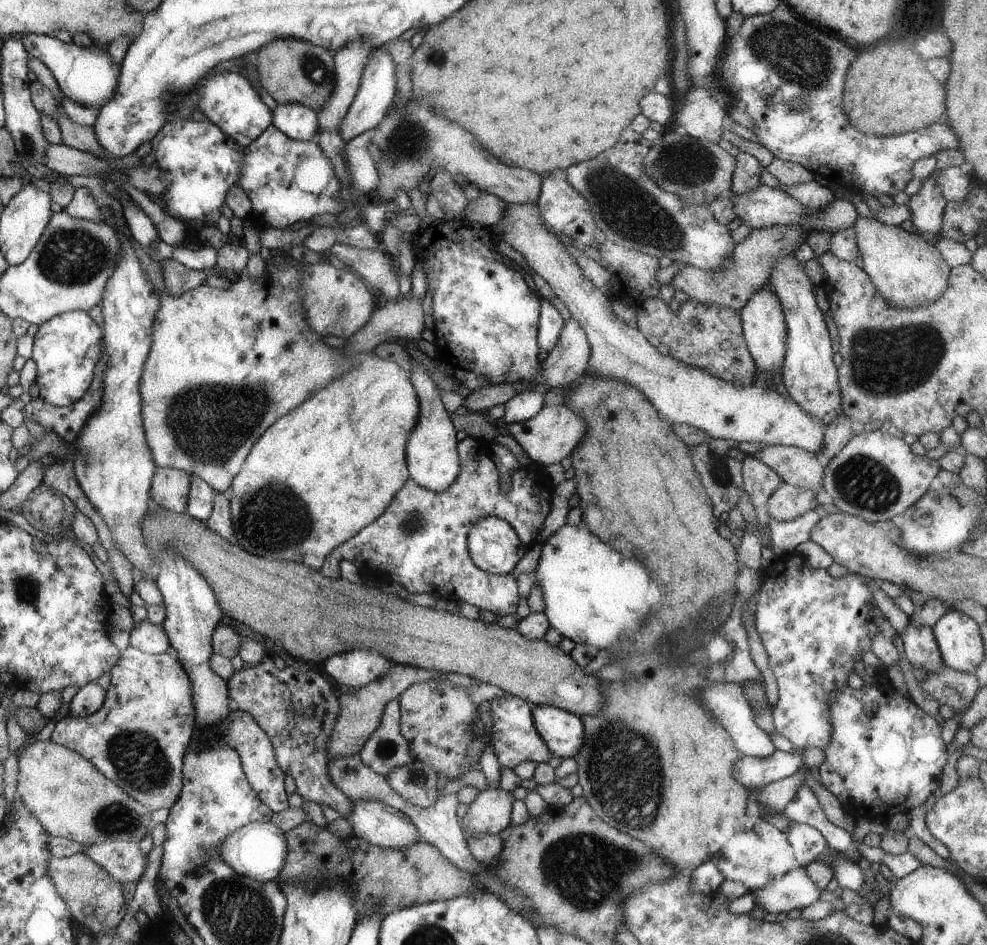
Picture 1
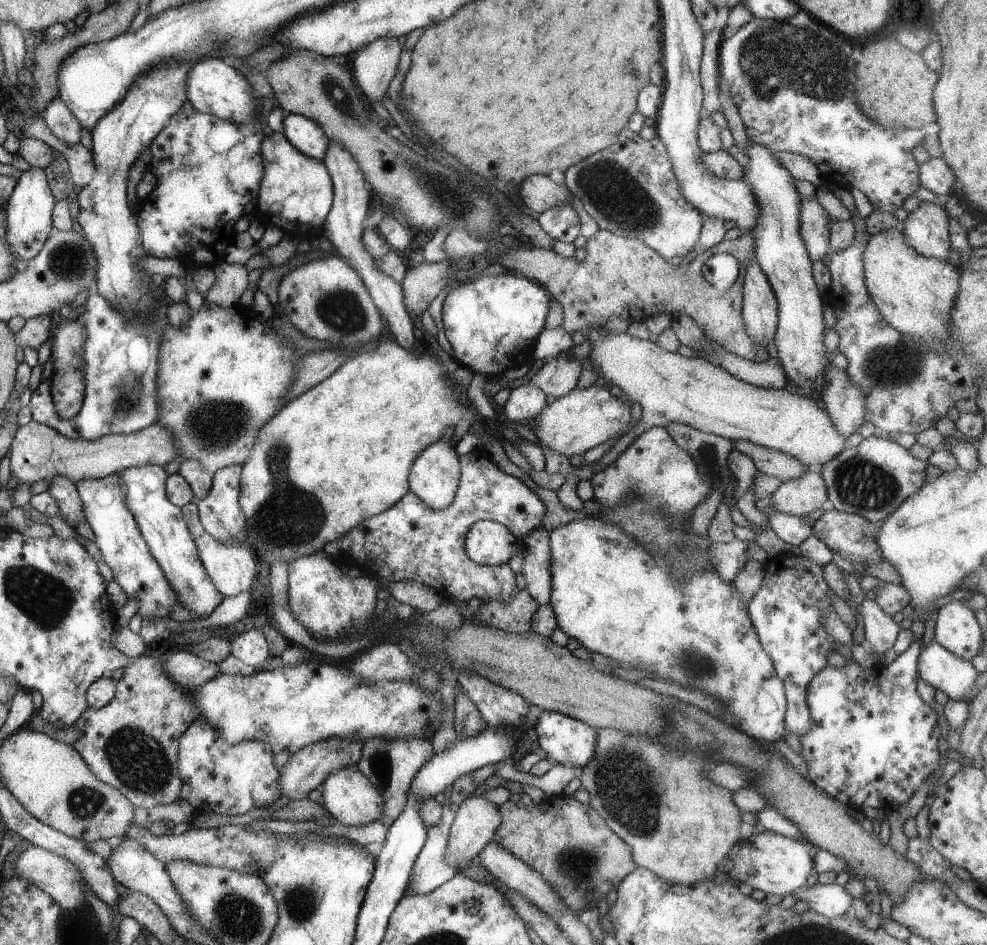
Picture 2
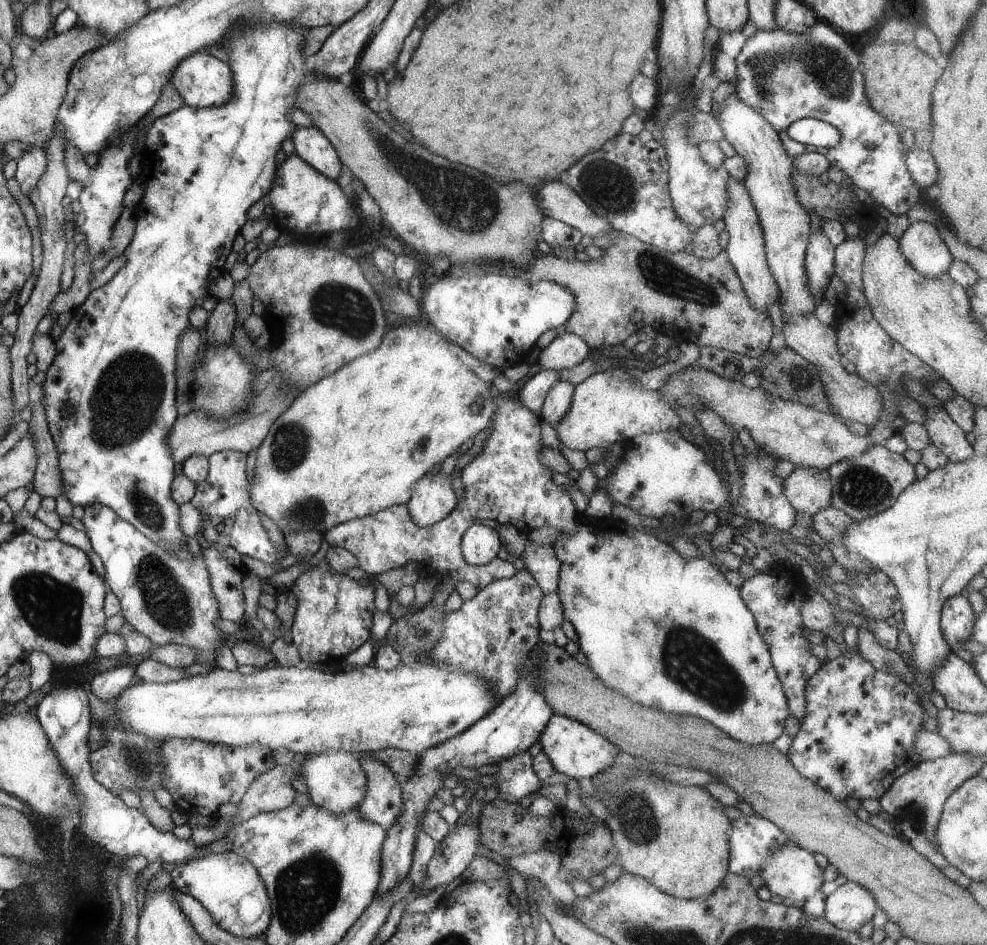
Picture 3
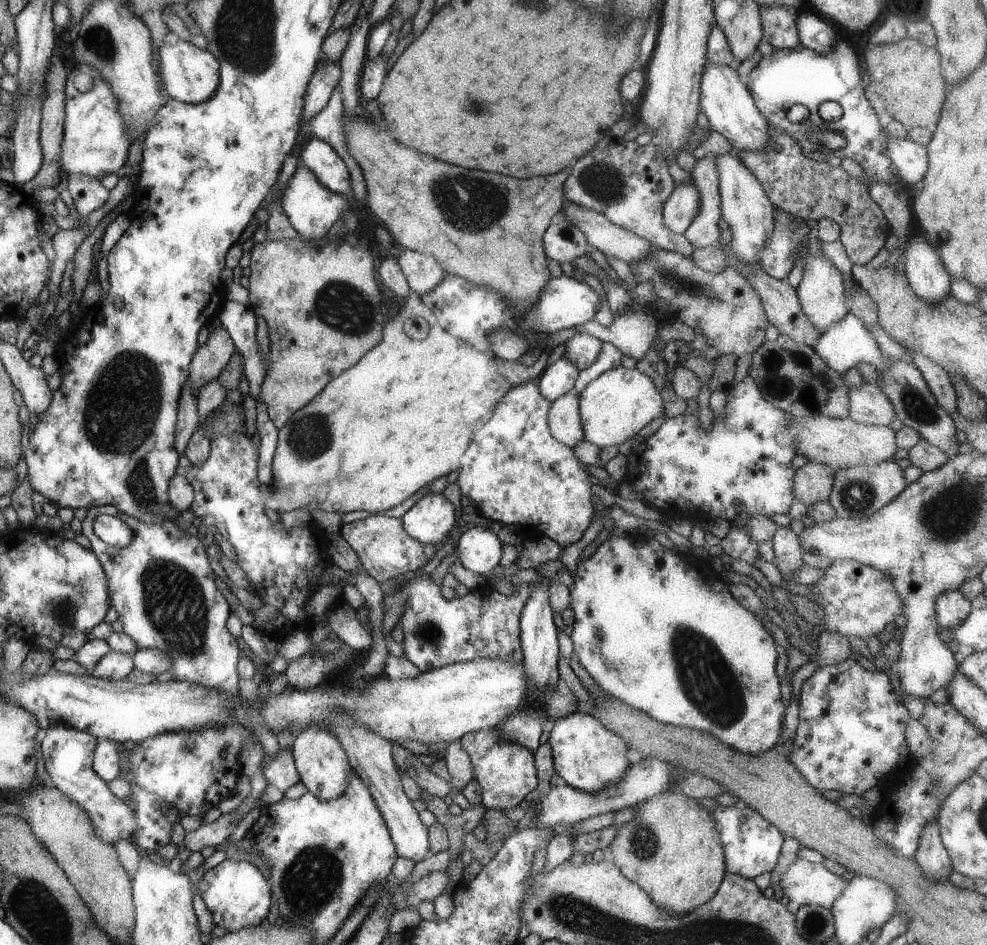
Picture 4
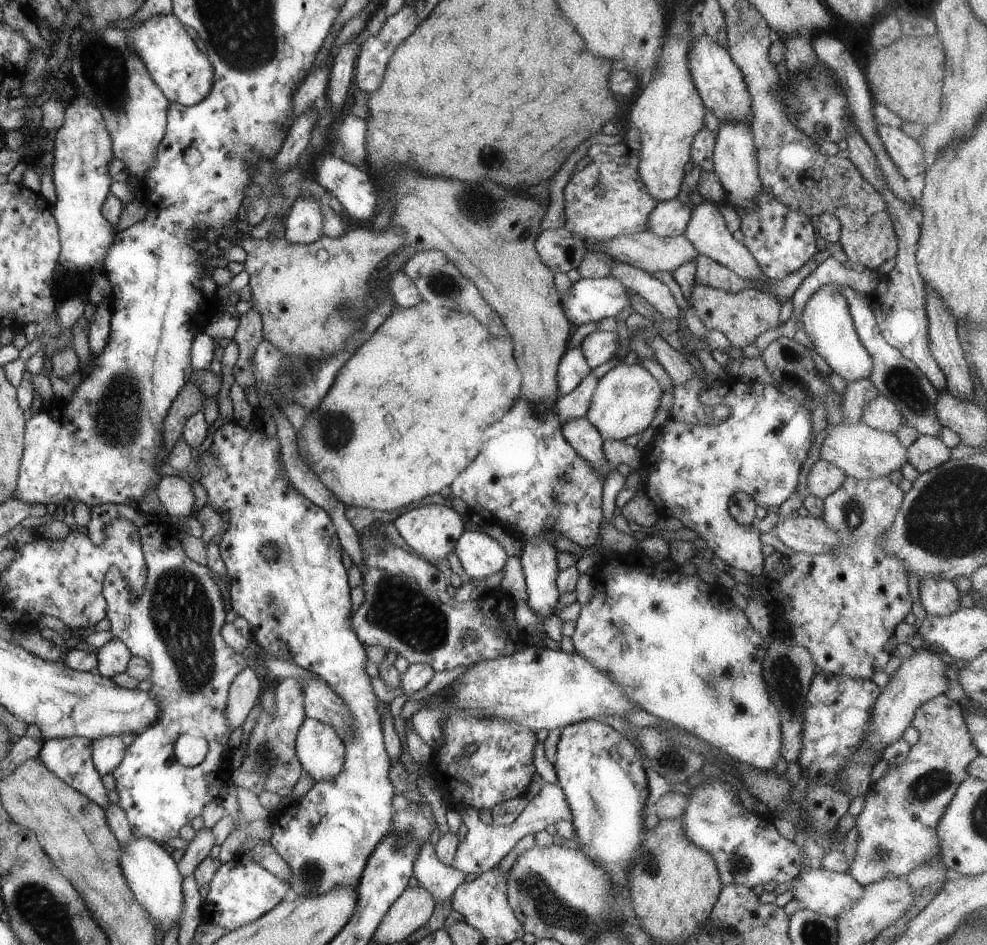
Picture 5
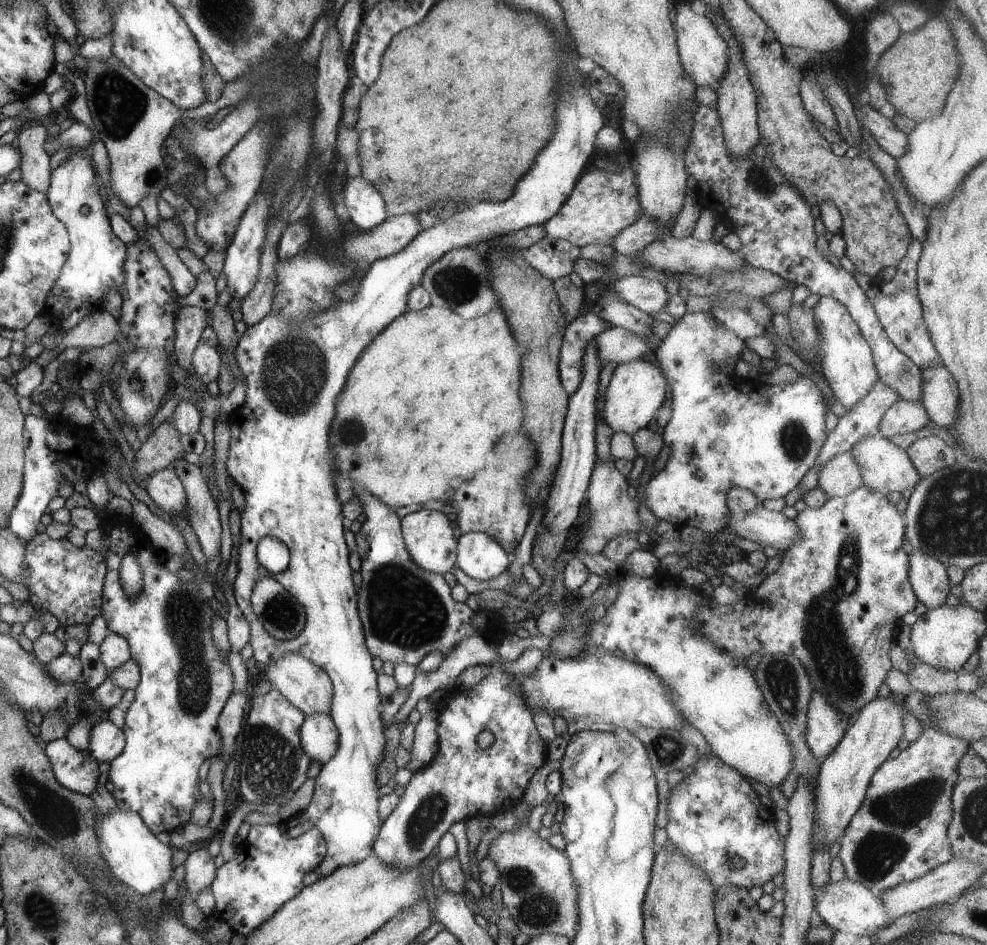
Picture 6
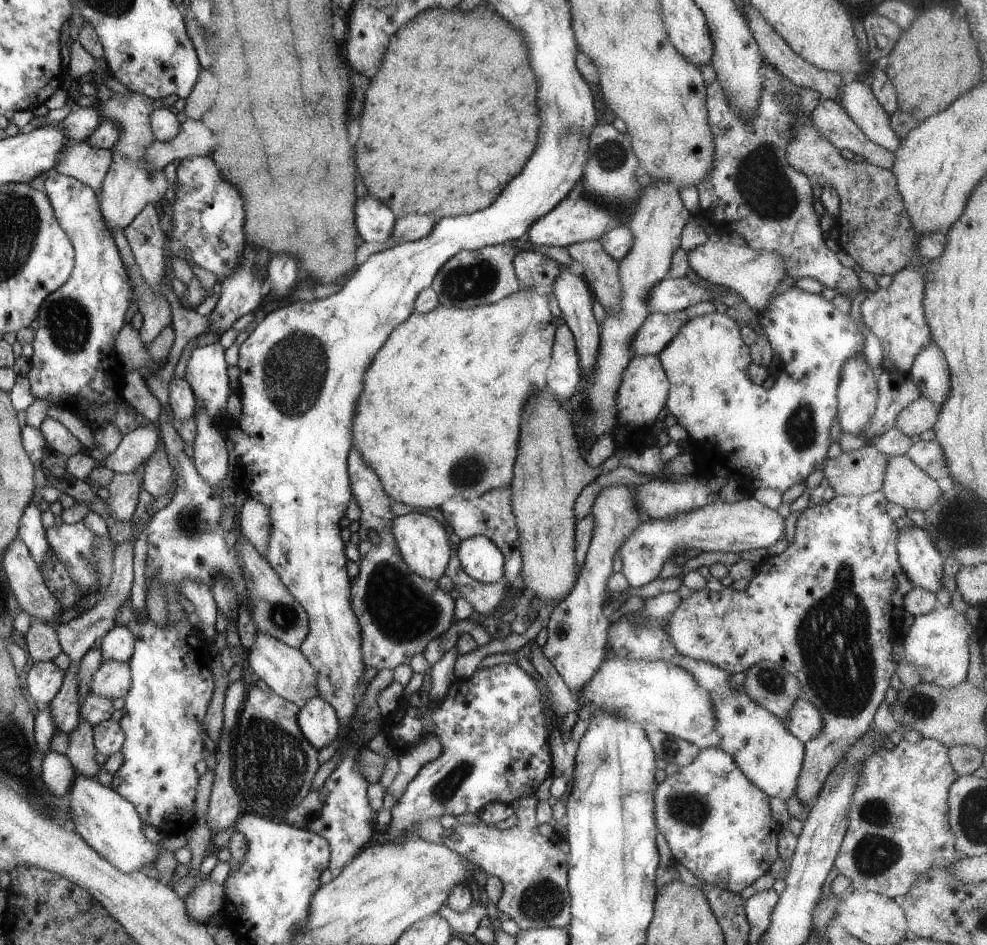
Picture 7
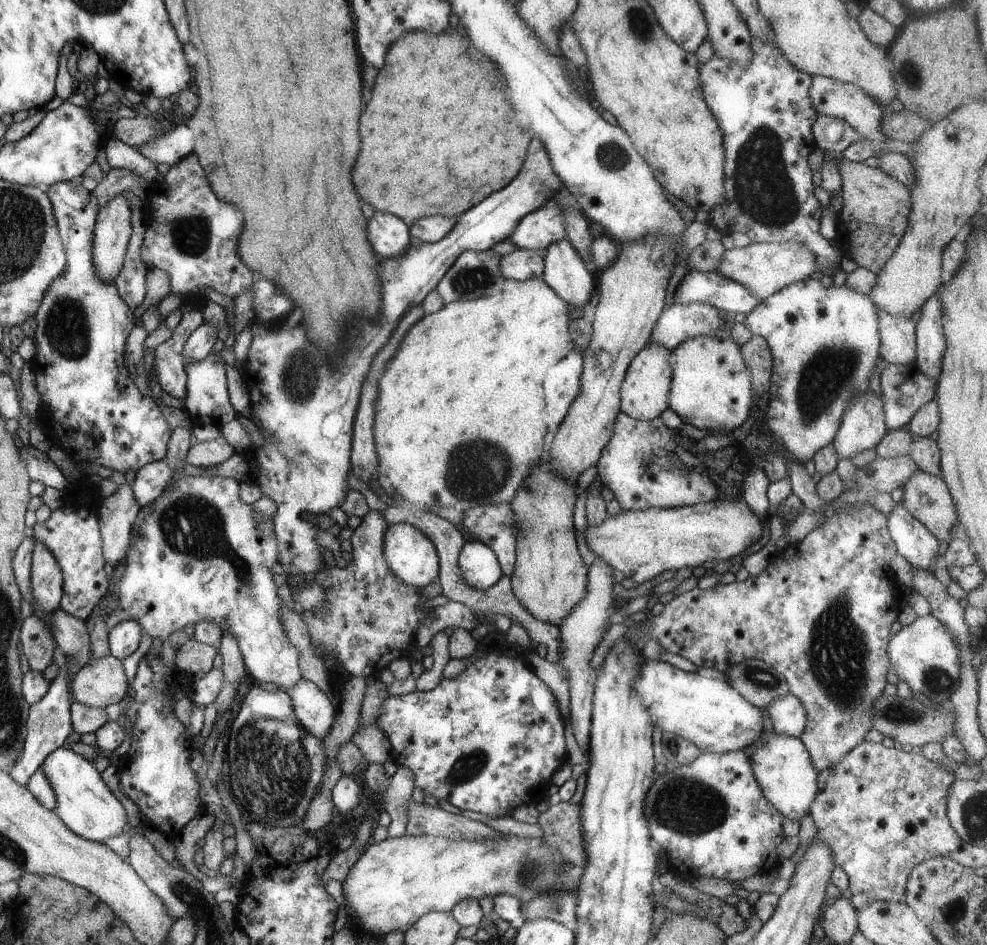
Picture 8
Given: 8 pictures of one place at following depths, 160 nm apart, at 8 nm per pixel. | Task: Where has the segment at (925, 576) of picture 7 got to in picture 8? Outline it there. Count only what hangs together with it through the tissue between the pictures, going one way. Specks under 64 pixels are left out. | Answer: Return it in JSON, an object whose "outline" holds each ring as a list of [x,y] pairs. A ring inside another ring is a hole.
{"outline":[[[901,502],[887,514],[887,525],[897,554],[904,556],[914,571],[932,573],[936,569],[941,542]]]}

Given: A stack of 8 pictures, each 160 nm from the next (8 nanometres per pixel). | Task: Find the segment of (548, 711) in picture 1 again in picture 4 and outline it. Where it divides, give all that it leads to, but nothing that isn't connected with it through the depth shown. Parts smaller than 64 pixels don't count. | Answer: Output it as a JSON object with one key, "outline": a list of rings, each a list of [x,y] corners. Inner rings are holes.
{"outline":[[[578,711],[568,714],[551,723],[549,730],[548,743],[552,748],[553,768],[568,786],[576,790],[588,794],[602,792],[610,788],[610,784],[626,778],[628,770],[632,768],[626,756],[630,746],[591,715],[580,714]]]}

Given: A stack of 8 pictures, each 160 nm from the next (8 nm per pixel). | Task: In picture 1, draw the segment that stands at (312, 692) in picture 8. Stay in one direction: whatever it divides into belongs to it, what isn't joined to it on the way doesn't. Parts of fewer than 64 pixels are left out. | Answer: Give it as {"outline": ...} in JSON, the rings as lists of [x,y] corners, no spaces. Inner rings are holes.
{"outline":[[[355,801],[347,820],[356,837],[384,848],[406,849],[421,838],[410,818],[378,801]]]}

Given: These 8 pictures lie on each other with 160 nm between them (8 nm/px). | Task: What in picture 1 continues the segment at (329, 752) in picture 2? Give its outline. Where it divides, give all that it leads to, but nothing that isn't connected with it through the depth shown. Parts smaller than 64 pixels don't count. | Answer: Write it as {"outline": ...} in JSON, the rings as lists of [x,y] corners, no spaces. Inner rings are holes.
{"outline":[[[394,663],[385,672],[383,677],[364,685],[355,694],[342,694],[339,698],[341,710],[329,740],[328,750],[331,754],[331,760],[334,757],[359,754],[370,735],[380,726],[384,705],[388,704],[390,699],[398,699],[399,694],[414,683],[424,682],[424,680],[428,679],[440,679],[442,677],[444,677],[444,674],[434,669]]]}

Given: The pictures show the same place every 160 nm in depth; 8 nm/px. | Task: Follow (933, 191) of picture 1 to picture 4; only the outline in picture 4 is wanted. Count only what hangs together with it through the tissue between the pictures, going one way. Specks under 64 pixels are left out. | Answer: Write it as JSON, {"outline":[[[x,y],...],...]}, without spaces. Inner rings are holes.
{"outline":[[[916,236],[905,250],[904,274],[914,292],[927,303],[939,303],[950,295],[950,279],[938,249],[931,245],[924,236]]]}

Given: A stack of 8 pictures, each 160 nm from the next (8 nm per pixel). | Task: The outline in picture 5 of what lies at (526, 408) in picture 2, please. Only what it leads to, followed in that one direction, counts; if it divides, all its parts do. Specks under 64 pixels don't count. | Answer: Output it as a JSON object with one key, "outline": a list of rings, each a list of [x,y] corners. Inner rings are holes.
{"outline":[[[582,346],[568,348],[558,366],[556,382],[558,382],[558,397],[566,396],[578,388],[580,382],[590,374],[591,369],[582,354]]]}

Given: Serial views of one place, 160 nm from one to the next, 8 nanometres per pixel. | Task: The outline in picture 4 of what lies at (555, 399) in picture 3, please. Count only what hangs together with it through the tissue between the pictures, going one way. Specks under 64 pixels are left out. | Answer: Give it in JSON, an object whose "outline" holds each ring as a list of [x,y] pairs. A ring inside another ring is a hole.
{"outline":[[[568,390],[566,395],[552,402],[548,412],[550,433],[561,444],[574,448],[578,442],[584,442],[584,428],[580,420],[579,396],[576,390]]]}

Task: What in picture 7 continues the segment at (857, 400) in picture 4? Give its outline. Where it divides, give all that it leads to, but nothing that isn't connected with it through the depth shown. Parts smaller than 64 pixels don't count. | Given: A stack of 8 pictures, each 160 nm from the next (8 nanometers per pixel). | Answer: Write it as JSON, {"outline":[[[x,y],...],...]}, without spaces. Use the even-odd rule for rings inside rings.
{"outline":[[[921,396],[900,411],[894,427],[906,436],[918,436],[933,428],[938,420],[939,409],[933,402]]]}

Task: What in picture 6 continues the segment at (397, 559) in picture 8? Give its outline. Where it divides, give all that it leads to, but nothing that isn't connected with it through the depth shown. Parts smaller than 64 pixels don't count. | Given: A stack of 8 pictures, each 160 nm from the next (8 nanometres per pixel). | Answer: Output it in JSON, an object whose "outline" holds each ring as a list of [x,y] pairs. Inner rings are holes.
{"outline":[[[423,509],[401,519],[401,532],[406,550],[418,568],[442,576],[453,571],[456,565],[457,539],[460,535],[453,524],[453,517]]]}

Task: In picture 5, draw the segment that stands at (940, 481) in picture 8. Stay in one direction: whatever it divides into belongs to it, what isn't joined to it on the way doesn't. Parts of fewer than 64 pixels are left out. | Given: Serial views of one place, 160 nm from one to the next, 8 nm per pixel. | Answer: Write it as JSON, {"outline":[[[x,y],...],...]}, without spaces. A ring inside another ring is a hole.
{"outline":[[[863,423],[835,425],[824,438],[821,448],[821,459],[838,466],[840,470],[844,470],[846,477],[856,480],[872,480],[902,470],[909,462],[907,454],[907,449],[900,444],[893,432],[872,429]]]}

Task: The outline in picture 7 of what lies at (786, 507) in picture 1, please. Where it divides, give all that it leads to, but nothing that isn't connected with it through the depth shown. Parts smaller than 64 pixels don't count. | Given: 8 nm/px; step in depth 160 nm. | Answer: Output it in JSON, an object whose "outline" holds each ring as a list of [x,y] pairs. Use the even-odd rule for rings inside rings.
{"outline":[[[867,443],[851,452],[843,452],[839,457],[828,458],[822,468],[824,479],[836,495],[867,495],[881,490],[888,459]]]}

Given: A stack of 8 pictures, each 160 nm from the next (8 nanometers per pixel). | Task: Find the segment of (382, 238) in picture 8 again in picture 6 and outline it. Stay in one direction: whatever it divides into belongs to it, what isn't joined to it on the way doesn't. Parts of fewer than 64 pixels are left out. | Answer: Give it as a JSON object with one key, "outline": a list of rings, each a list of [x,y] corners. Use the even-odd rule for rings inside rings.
{"outline":[[[361,175],[358,178],[350,178],[344,180],[344,186],[340,186],[338,184],[338,194],[342,194],[340,192],[340,188],[344,190],[344,208],[348,208],[348,216],[350,216],[350,223],[355,224],[360,231],[368,232],[379,226],[386,220],[388,217],[386,211],[386,204],[384,198],[378,193],[378,190],[365,180]]]}

